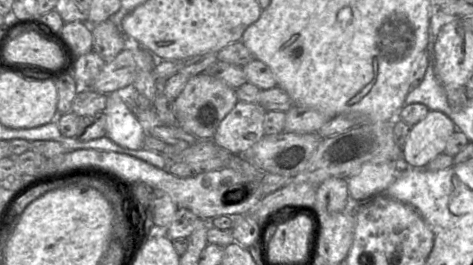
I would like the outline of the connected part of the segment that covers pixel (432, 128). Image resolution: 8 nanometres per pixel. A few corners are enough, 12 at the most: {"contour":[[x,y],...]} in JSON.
{"contour":[[429,110],[401,148],[406,166],[423,167],[444,153],[455,130]]}

